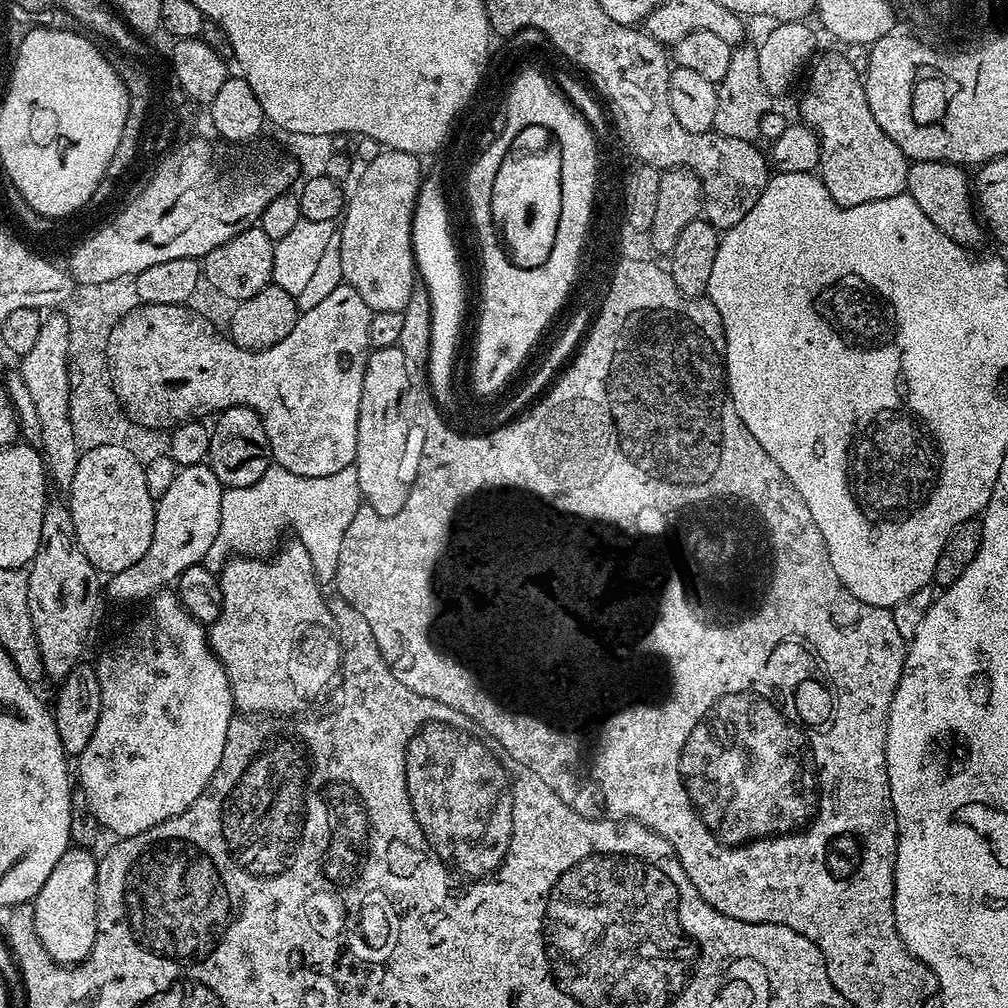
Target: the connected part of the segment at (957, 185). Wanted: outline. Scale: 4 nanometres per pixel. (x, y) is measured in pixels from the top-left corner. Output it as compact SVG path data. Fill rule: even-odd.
M917 160L909 163L906 192L914 198L914 202L918 202L922 214L926 214L926 218L930 218L930 222L934 222L942 234L946 234L946 238L965 246L973 246L980 240L982 224L974 207L973 181L964 172L967 171L959 164Z

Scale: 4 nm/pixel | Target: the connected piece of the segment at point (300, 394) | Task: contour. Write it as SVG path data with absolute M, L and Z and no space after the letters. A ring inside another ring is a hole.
M342 282L336 287L334 294L329 294L327 298L322 298L322 302L318 302L318 306L301 312L300 317L296 319L294 330L290 330L290 334L286 334L286 338L282 338L282 342L278 342L269 348L264 348L261 352L254 352L251 348L238 346L225 333L223 336L220 333L223 331L217 325L206 322L206 318L199 316L190 306L182 304L175 304L174 306L141 304L137 308L130 310L116 325L112 326L107 334L106 357L108 374L112 380L113 392L117 401L124 408L124 411L128 413L129 418L143 427L168 430L177 424L184 423L185 420L208 418L204 416L210 415L211 412L219 414L225 408L253 408L260 415L261 422L264 423L266 438L270 438L273 445L276 445L272 450L272 458L279 467L306 478L326 478L330 474L338 474L338 470L346 470L353 467L356 462L358 406L362 402L362 378L366 374L366 362L370 351L368 339L370 338L370 318L372 313L372 308L366 306L366 302L362 299L362 294L358 294L358 290L354 290L354 286L350 286L347 282ZM283 440L288 440L288 448L280 448L280 443Z

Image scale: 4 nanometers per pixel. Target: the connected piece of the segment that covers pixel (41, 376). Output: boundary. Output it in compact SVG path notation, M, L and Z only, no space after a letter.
M58 314L49 315L45 319L42 331L38 334L37 345L21 357L18 371L24 378L39 419L41 436L39 448L44 457L45 469L51 483L55 487L57 485L60 491L66 492L73 484L81 450L74 441L72 422L69 418L72 385L72 326L65 315L54 315Z

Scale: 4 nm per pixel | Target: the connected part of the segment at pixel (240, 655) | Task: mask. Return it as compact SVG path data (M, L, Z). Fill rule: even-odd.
M295 538L289 539L289 541L289 544L287 541L279 549L275 558L233 558L218 573L222 586L222 614L218 614L218 622L214 622L210 626L208 643L212 645L212 652L220 659L220 665L228 675L235 711L240 714L251 714L256 718L292 718L295 712L302 711L311 700L318 699L323 694L324 687L335 676L337 679L342 668L340 637L336 634L336 623L328 609L328 600L320 593L322 585L314 574L314 566L309 561L309 555L306 554L306 548L302 546L302 542Z

